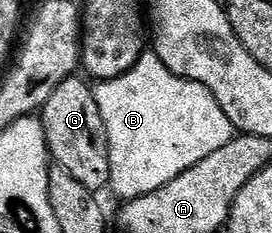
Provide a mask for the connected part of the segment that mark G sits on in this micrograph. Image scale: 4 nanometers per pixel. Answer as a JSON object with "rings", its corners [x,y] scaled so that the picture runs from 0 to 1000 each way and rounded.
{"rings":[[[268,322],[213,356],[199,408],[169,425],[143,511],[162,532],[188,687],[257,734],[257,751],[272,751],[301,803],[371,820],[393,815],[404,794],[404,631],[390,597],[390,528],[375,528],[375,476],[360,476],[349,378],[320,356],[294,322]]]}

